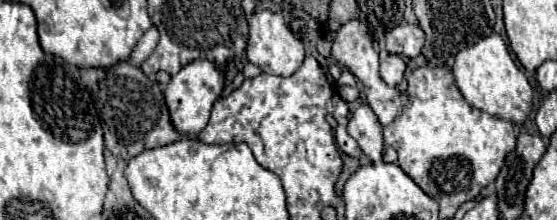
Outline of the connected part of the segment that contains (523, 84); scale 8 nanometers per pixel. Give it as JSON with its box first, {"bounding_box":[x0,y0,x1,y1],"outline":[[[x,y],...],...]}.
{"bounding_box":[453,34,533,126],"outline":[[[491,34],[477,44],[467,46],[467,50],[459,52],[453,64],[453,74],[461,94],[471,106],[495,118],[511,120],[519,126],[527,120],[533,104],[533,88],[523,70],[511,58],[505,40],[499,34]]]}

